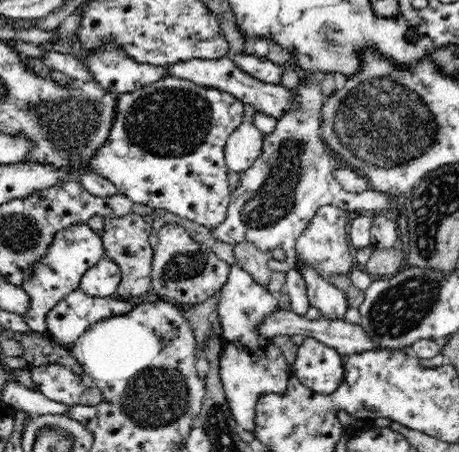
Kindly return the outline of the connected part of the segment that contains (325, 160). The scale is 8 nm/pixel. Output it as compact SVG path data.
M301 73L302 81L291 90L294 92L292 109L285 111L276 122L273 132L264 136L261 154L255 162L240 173L240 183L230 194L231 201L225 220L210 231L219 241L232 247L237 243L253 243L260 251L273 248L285 251L284 260L271 259L267 266L272 272L287 272L296 266L296 242L315 212L332 205L347 214L369 211L388 213L394 200L390 194L365 189L360 193L345 190L335 180L337 160L323 142L320 124L325 95L321 91L317 74Z

